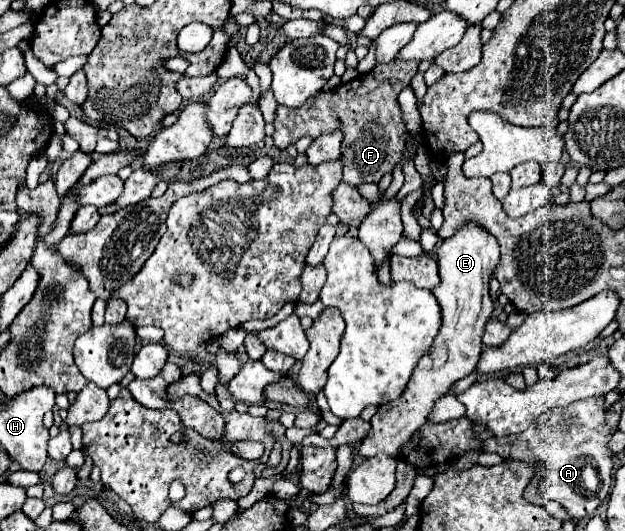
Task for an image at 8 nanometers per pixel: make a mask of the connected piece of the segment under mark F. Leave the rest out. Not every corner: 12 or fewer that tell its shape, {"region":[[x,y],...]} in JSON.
{"region":[[419,61],[377,63],[301,109],[275,145],[341,129],[343,181],[379,181],[403,155],[397,95]]}

